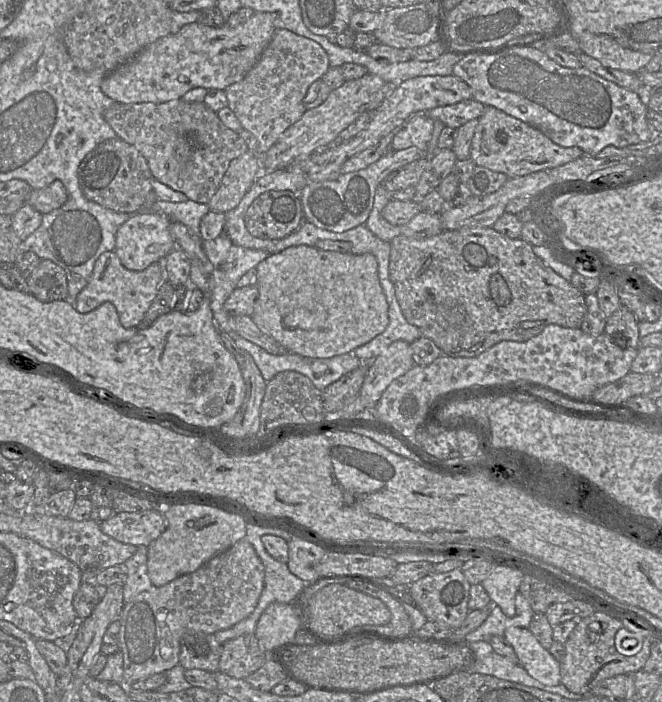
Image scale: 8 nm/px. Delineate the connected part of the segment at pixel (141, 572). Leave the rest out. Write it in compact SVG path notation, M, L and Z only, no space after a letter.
M138 546L134 555L124 563L127 567L127 580L123 585L124 605L137 594L155 587L148 576L147 554L147 547Z

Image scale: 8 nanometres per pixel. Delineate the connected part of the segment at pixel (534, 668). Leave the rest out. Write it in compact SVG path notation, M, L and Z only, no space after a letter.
M510 626L505 630L504 636L514 648L519 664L530 676L548 686L556 686L561 683L560 662L541 645L528 628Z

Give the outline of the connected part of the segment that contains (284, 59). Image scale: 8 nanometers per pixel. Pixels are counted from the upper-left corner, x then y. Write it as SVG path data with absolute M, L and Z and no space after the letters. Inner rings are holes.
M276 28L269 44L244 79L224 90L227 106L243 129L256 137L259 155L264 154L290 126L301 119L306 111L303 100L309 86L329 67L328 55L319 43L288 29Z

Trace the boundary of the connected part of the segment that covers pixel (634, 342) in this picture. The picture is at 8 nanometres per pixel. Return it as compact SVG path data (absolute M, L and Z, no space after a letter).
M625 306L617 309L608 319L604 333L621 348L639 348L639 321Z

